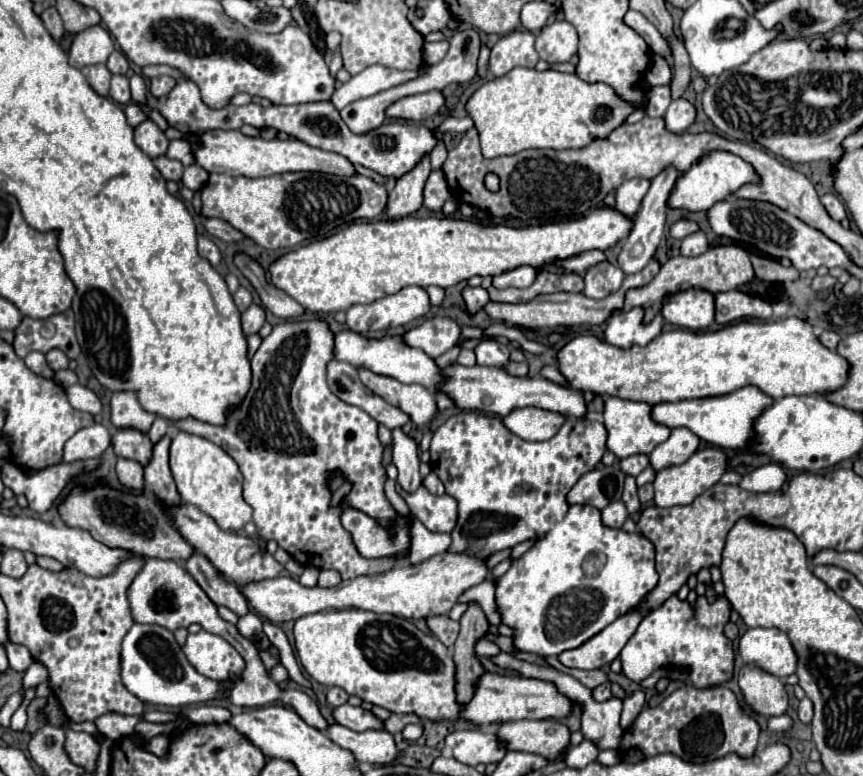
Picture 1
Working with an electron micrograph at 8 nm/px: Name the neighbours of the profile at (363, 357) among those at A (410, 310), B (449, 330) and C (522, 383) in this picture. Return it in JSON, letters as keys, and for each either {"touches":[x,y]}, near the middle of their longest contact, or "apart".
{"A":{"touches":[357,332]},"B":{"touches":[416,347]},"C":{"touches":[444,381]}}

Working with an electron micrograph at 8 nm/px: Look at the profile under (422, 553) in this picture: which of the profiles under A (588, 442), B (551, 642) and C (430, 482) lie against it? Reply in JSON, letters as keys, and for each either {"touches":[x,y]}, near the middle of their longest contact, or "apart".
{"A":{"touches":[451,541]},"B":"apart","C":"apart"}

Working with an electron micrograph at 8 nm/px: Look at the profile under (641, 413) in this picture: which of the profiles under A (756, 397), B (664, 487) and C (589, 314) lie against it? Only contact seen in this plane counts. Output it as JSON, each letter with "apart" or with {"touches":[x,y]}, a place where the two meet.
{"A":{"touches":[656,420]},"B":"apart","C":"apart"}

